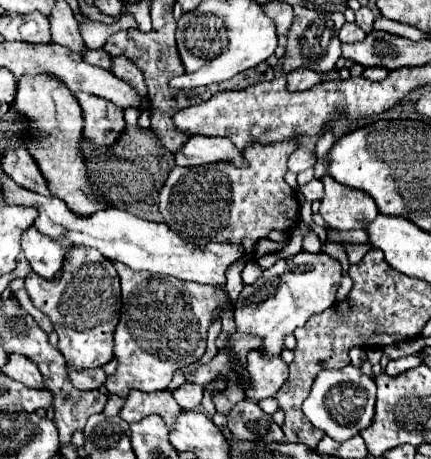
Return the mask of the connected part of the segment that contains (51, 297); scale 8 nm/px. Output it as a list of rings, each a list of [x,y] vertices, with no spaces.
[[[75,249],[65,261],[59,281],[47,281],[37,273],[29,273],[25,289],[31,303],[51,319],[59,335],[59,351],[69,367],[103,367],[113,359],[113,331],[119,321],[121,287],[113,263],[101,257],[97,249]]]

